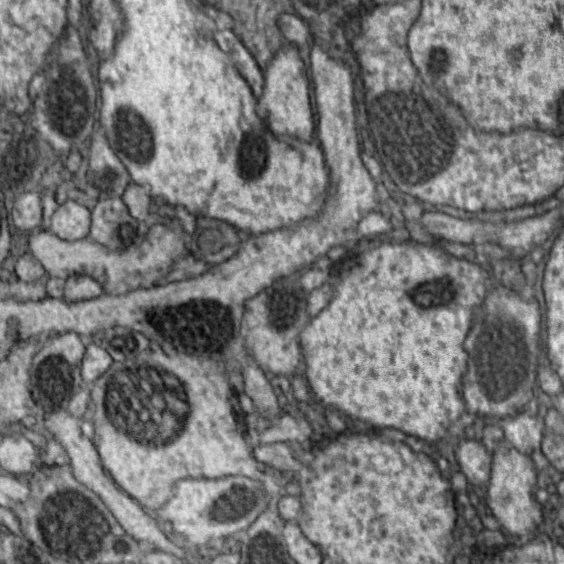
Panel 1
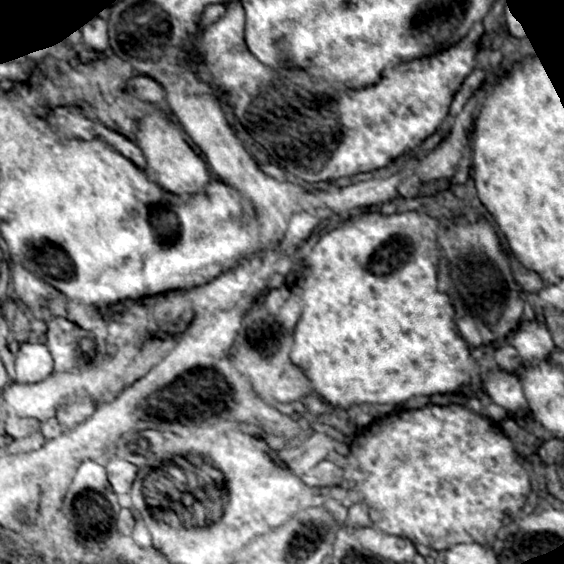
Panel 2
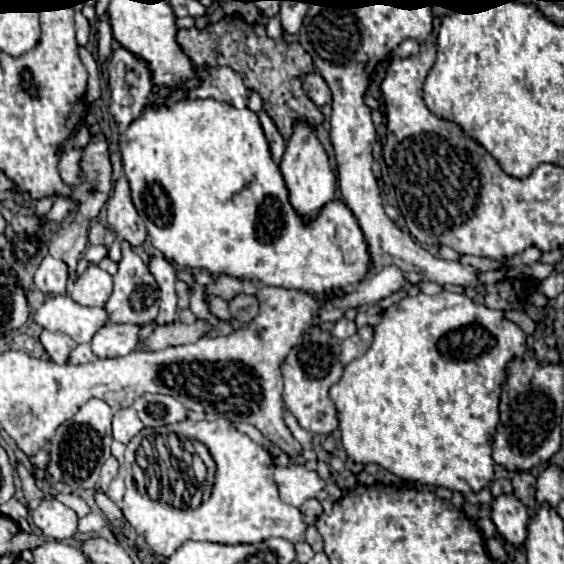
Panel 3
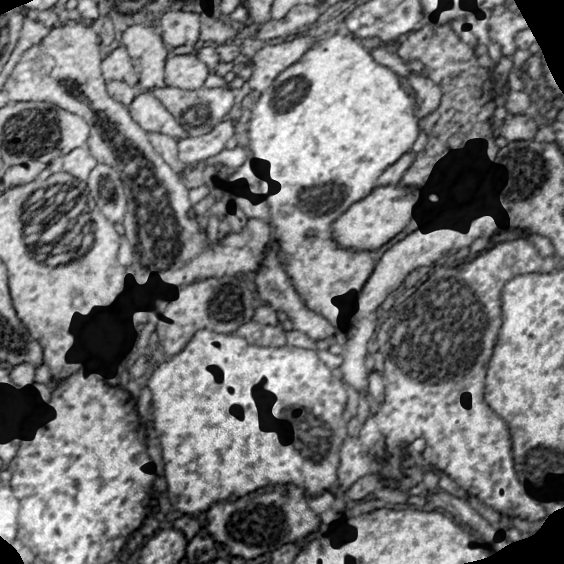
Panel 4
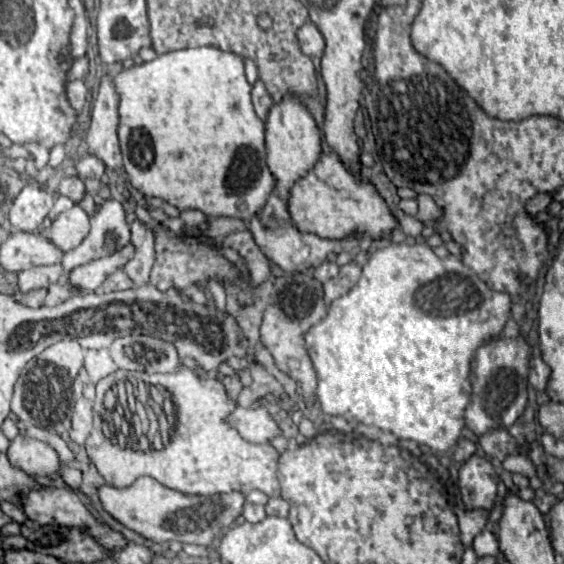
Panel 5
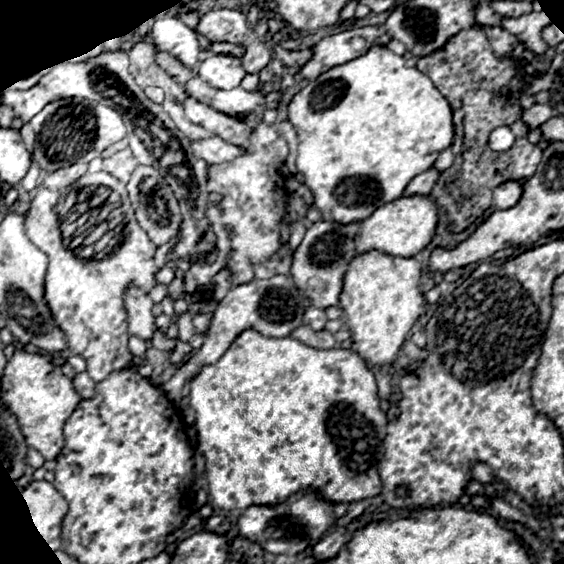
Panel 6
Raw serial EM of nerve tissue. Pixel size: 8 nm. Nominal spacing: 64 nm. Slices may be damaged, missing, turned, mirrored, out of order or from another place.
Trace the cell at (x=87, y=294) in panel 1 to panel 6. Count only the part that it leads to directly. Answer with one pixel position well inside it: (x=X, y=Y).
(x=254, y=202)

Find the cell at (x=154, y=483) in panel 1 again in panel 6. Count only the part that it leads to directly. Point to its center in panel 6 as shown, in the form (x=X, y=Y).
(x=86, y=299)

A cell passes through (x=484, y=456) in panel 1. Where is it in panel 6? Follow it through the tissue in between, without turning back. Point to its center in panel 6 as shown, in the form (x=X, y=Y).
(x=196, y=558)

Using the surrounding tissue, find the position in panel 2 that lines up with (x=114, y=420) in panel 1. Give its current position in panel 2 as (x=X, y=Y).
(x=164, y=518)

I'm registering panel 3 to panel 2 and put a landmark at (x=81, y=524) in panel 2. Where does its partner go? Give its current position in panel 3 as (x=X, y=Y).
(x=68, y=452)

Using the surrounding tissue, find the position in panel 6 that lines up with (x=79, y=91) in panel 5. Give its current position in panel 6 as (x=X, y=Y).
(x=349, y=11)

